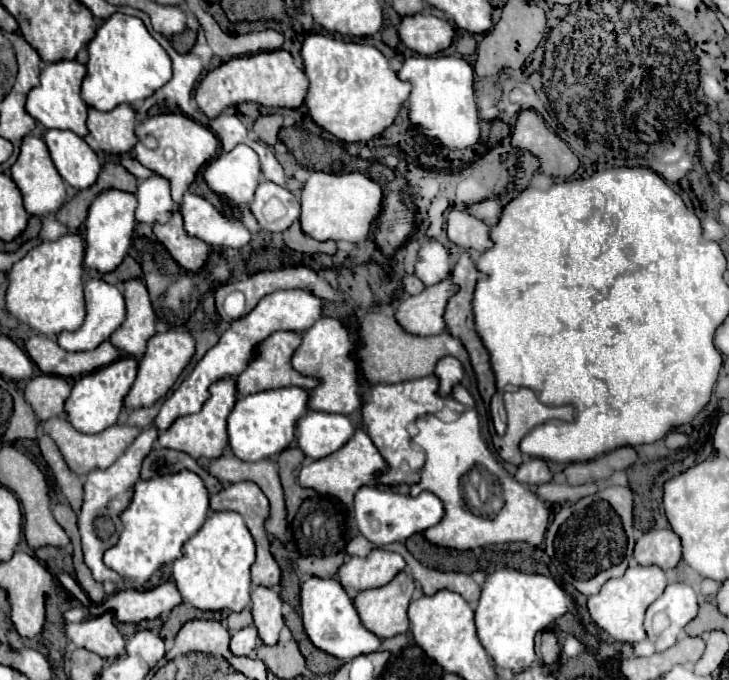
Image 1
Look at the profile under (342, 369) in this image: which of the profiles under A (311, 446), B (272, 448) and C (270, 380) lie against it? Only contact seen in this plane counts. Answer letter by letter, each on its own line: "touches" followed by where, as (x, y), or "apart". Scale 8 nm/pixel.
A: touches (330, 412)
B: touches (306, 401)
C: touches (297, 370)

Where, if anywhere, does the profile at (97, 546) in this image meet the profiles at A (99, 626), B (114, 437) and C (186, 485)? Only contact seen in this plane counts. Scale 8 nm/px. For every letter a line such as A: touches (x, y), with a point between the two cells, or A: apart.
A: apart
B: touches (114, 460)
C: touches (118, 536)

